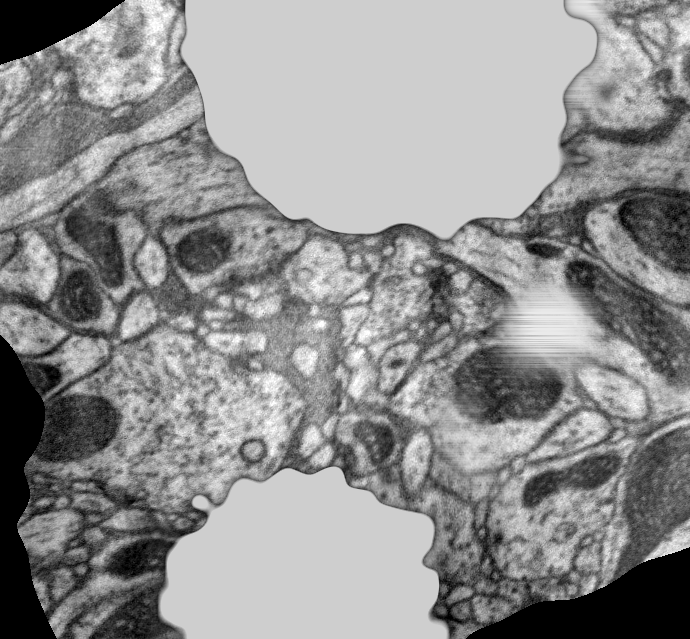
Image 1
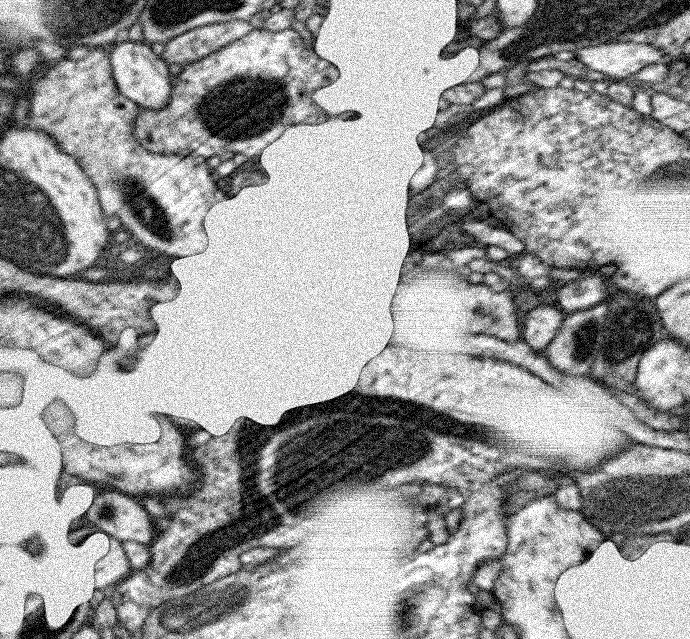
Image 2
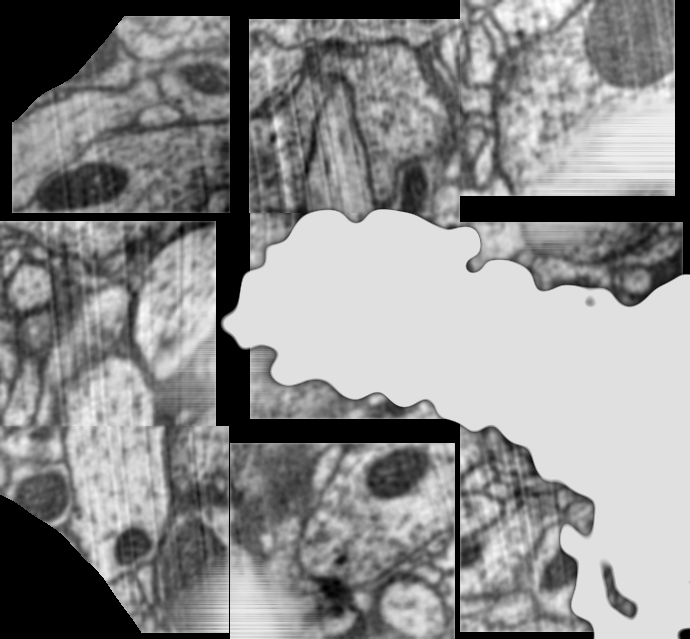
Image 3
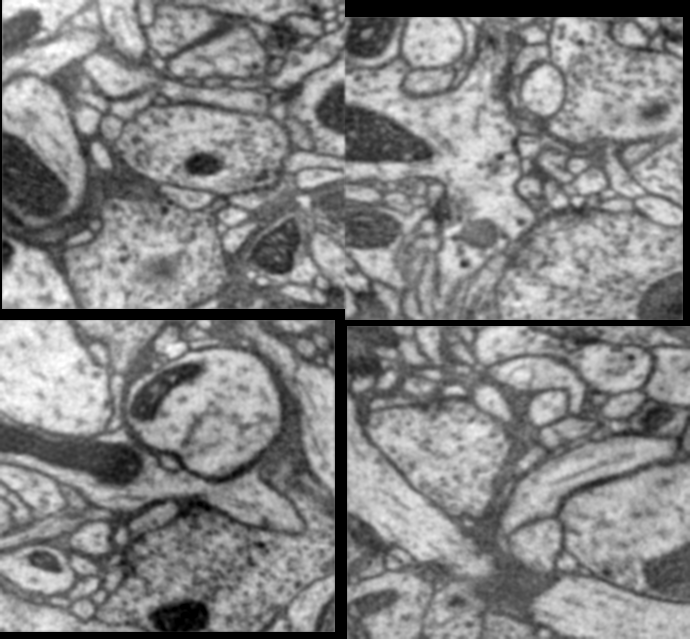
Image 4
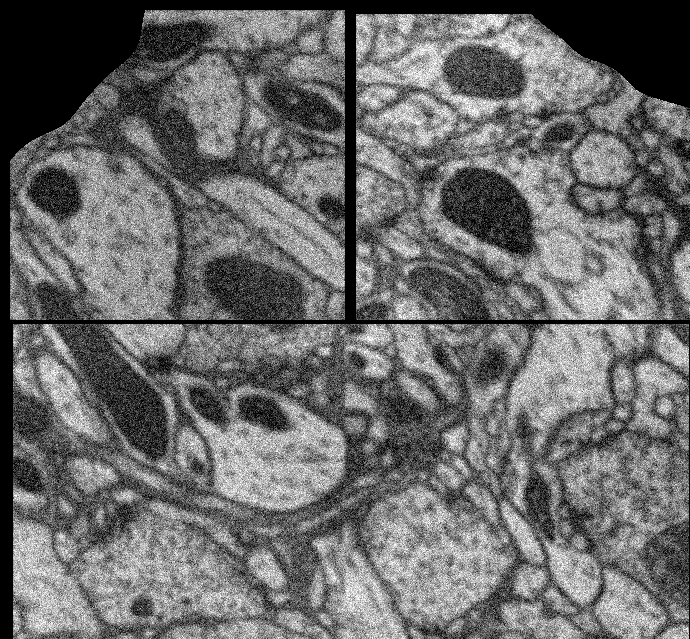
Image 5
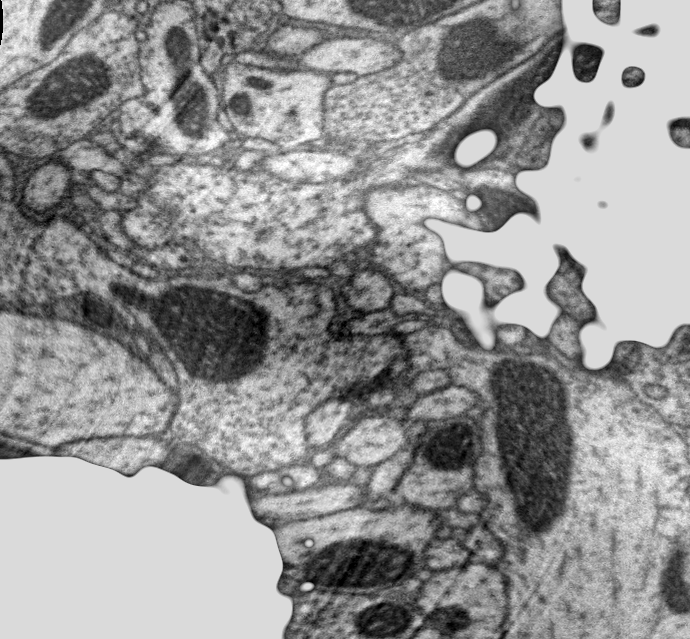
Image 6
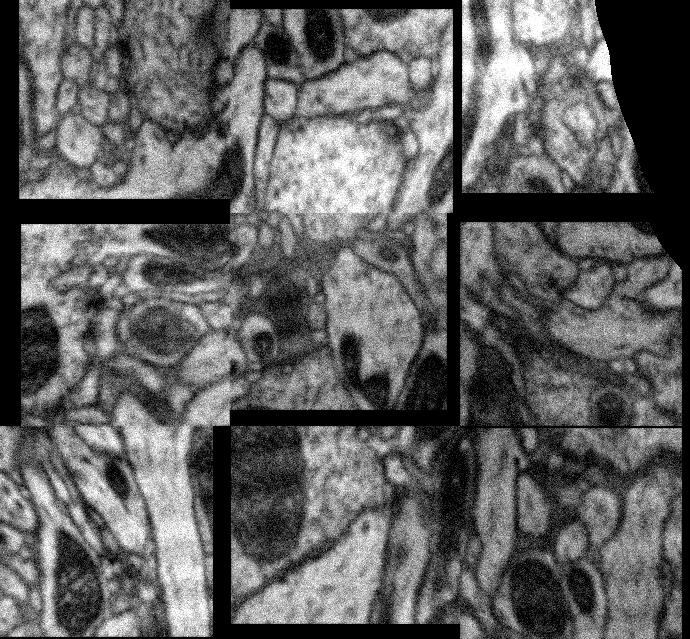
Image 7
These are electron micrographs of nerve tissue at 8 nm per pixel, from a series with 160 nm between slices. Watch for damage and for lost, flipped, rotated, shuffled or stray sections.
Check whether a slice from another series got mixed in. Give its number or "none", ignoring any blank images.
6

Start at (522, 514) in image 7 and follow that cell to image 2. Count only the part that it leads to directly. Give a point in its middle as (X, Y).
(126, 520)

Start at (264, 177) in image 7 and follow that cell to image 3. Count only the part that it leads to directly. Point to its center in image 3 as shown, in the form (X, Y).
(482, 66)

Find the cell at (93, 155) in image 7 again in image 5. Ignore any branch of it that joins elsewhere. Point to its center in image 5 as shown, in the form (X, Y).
(653, 377)

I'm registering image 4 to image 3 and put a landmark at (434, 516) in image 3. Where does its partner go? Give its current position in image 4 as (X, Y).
(210, 115)

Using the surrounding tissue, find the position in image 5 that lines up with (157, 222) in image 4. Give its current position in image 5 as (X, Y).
(285, 252)

